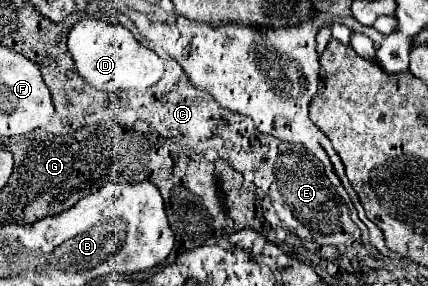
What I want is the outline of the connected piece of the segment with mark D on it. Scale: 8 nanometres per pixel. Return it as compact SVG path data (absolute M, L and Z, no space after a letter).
M86 17L80 19L68 33L68 51L76 63L78 73L100 91L124 91L124 89L146 89L154 85L162 73L162 59L142 43L134 39L130 29L120 23L108 23L102 19Z

